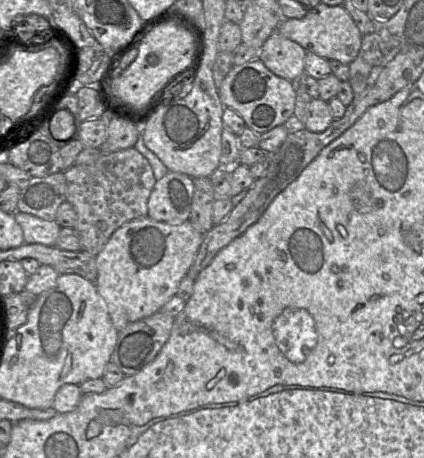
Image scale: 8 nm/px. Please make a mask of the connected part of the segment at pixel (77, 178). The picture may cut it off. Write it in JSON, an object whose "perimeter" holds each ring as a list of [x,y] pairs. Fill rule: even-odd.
{"perimeter":[[[135,147],[127,148],[124,150],[112,152],[109,154],[100,154],[98,159],[96,159],[92,163],[87,164],[73,164],[70,168],[64,171],[67,188],[66,188],[66,201],[71,203],[76,211],[77,214],[77,221],[75,230],[79,234],[79,240],[81,245],[81,251],[85,251],[91,255],[96,256],[106,245],[109,238],[113,234],[115,230],[120,228],[123,224],[126,222],[139,218],[139,217],[145,217],[148,215],[148,199],[150,197],[150,194],[152,192],[152,189],[156,183],[156,179],[154,177],[151,165],[149,161],[138,151]]]}

